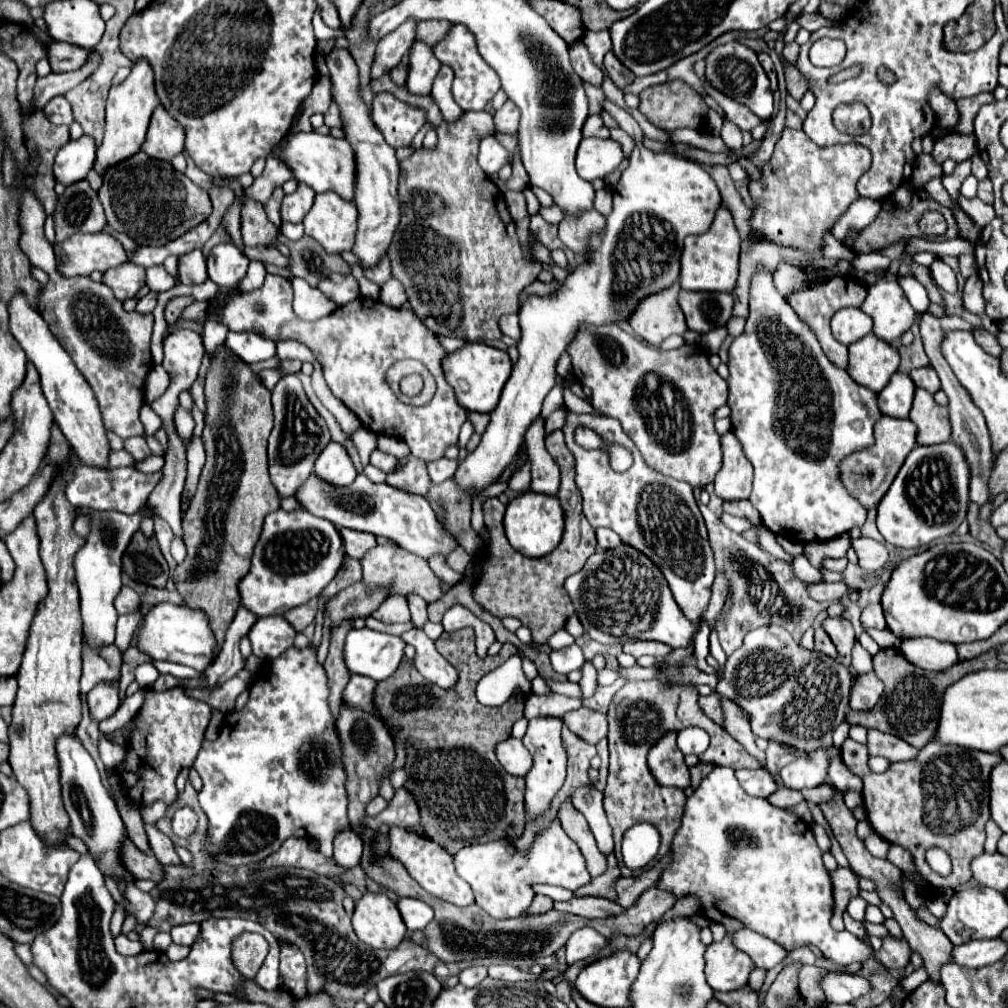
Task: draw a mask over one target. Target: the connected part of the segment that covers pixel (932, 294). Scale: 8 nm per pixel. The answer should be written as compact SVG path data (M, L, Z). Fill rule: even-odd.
M911 264L909 268L911 268L911 276L913 276L915 280L919 280L919 282L927 288L927 292L929 292L929 300L941 306L943 300L941 300L941 296L939 296L939 292L937 292L937 286L935 286L933 278L931 278L931 270L929 270L927 266L921 266L921 264Z

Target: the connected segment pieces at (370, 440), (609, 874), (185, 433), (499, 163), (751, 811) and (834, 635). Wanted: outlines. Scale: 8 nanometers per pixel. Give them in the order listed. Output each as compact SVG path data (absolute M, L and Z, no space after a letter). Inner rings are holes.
M359 428L353 436L351 436L355 448L359 450L359 456L361 456L361 464L367 466L369 464L369 456L371 452L377 448L377 434L373 434L371 430L367 428Z
M607 854L607 870L603 876L593 878L585 888L577 890L577 896L599 896L599 898L617 898L613 882L619 878L619 866L615 854Z
M179 406L177 412L175 412L175 424L177 424L179 436L181 436L183 442L189 446L189 444L191 444L191 436L193 436L193 426L195 426L193 416L191 416L187 410L183 410L183 408Z
M495 136L483 138L479 148L479 166L489 176L497 176L505 164L509 164L509 152L505 150L505 146Z
M715 766L713 772L707 778L703 778L695 794L687 798L681 828L675 834L671 850L675 854L675 860L671 866L663 870L657 886L663 886L673 894L679 894L679 898L689 894L699 896L705 914L711 920L725 924L727 928L725 938L717 944L709 944L705 952L705 960L707 960L705 974L711 988L723 990L723 992L735 990L747 984L749 972L755 968L749 956L731 944L729 936L739 928L751 928L753 932L759 932L789 950L811 942L823 952L825 958L829 958L839 966L847 966L851 962L865 964L871 958L873 954L871 944L867 944L865 940L859 940L855 934L848 931L835 931L829 924L831 908L833 908L831 878L823 866L821 850L813 838L811 828L795 814L789 814L781 808L771 806L765 798L751 798L743 788L739 788L735 770ZM715 908L723 912L727 918L715 918Z
M845 618L843 620L825 620L823 630L833 640L833 644L839 652L841 664L845 664L849 668L851 666L851 648L855 644L855 632L853 632L851 622L845 620Z

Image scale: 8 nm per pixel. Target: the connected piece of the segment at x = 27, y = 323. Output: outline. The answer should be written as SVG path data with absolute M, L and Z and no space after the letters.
M17 292L9 306L9 330L15 336L15 340L25 350L27 358L35 364L39 376L41 376L41 388L49 402L49 408L53 412L53 418L59 426L59 430L65 434L67 442L73 446L73 452L79 456L83 466L107 470L111 446L107 440L107 428L103 426L103 416L99 410L99 404L95 402L95 394L87 380L79 374L75 364L71 362L71 356L61 348L59 340L47 330L47 322L37 314L37 310L27 302L23 292Z

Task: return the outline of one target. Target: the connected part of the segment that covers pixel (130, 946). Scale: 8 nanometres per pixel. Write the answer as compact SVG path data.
M125 934L115 936L115 946L117 946L117 952L123 954L123 956L133 956L133 954L139 954L139 952L143 950L141 942L133 942L133 940L129 940Z

